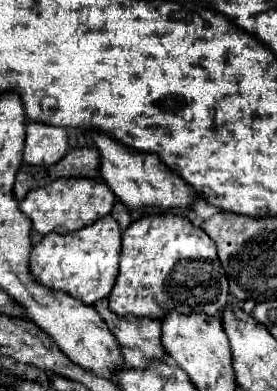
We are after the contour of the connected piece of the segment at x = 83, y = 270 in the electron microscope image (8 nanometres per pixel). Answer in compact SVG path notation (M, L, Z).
M106 215L92 225L78 229L76 233L44 235L42 241L32 247L28 267L32 271L32 277L38 279L40 285L52 291L64 291L92 305L110 295L118 277L120 251L122 251L120 227L112 215Z

